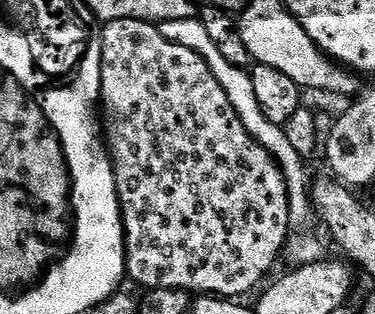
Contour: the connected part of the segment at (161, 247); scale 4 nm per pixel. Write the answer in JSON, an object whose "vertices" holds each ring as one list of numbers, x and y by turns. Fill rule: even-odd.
{"vertices":[[135,18,110,20,101,29,103,58,99,69,103,132,111,153,113,173,117,179,117,194,121,201,121,215,125,222,125,266,128,279,142,284,145,290,173,288,176,292,212,294,217,298,245,298,249,291,277,264,277,255,284,253,290,239,289,190,277,159,245,129,239,114,232,108,231,99,216,81,211,66,195,50,167,41,156,23]]}

